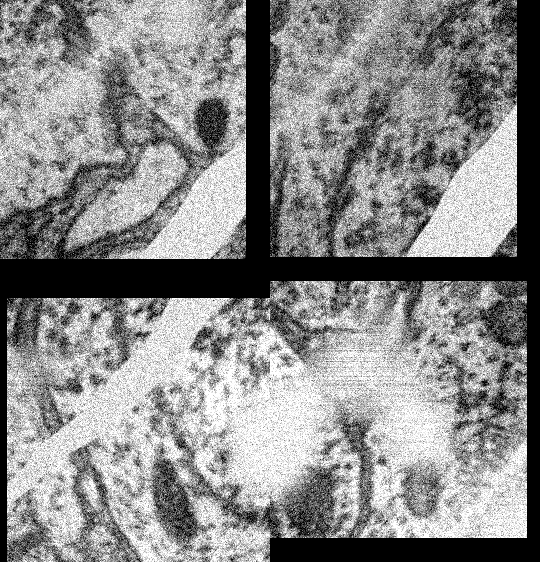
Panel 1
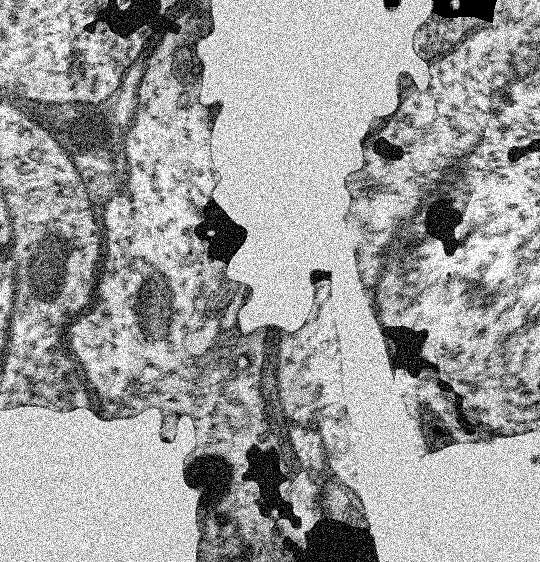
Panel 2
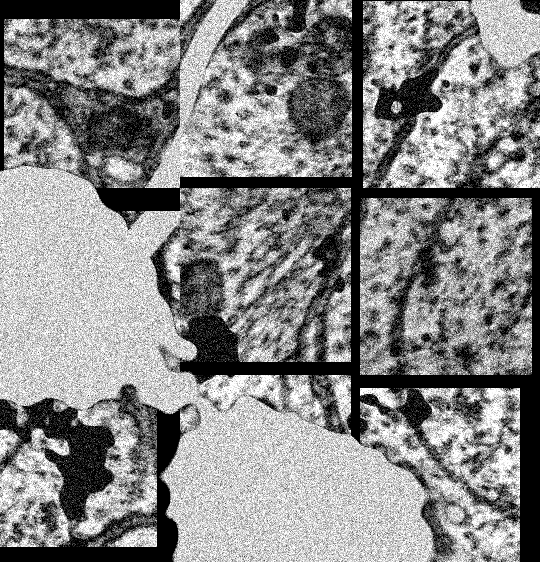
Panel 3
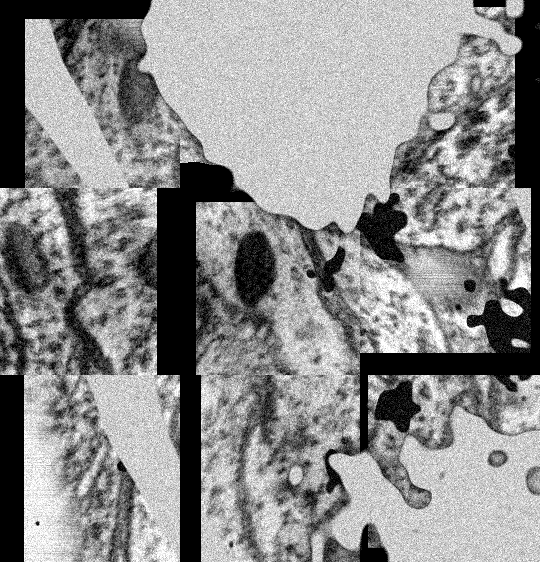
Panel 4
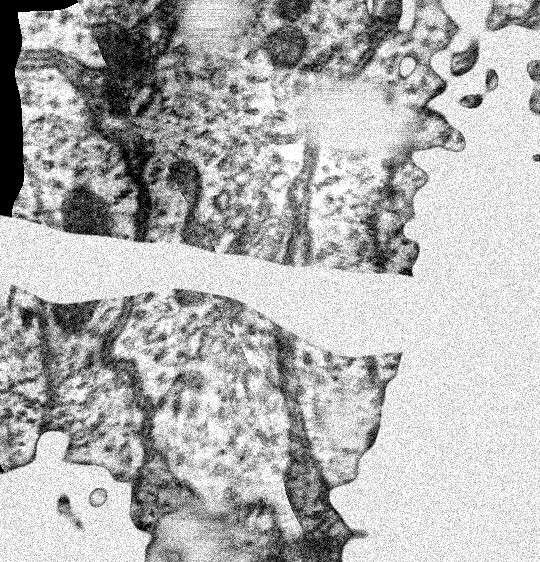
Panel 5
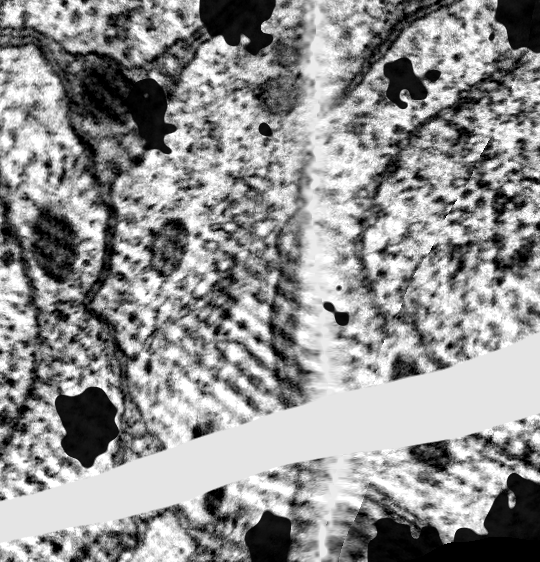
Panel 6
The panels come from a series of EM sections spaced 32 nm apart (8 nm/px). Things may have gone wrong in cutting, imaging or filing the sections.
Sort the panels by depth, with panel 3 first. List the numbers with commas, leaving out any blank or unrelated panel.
3, 4, 2, 1, 6, 5

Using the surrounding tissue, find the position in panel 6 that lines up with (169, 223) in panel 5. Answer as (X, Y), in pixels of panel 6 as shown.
(137, 236)

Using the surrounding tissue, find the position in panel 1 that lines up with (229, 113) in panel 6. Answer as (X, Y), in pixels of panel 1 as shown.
(462, 339)

